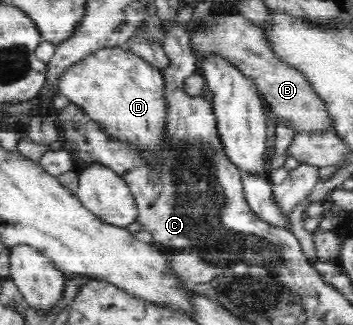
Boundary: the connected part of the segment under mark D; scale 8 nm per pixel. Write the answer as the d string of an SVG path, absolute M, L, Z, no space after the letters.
M128 46L101 47L85 53L81 59L63 69L54 85L57 93L80 105L113 138L145 148L158 143L162 134L161 121L165 115L163 74Z

